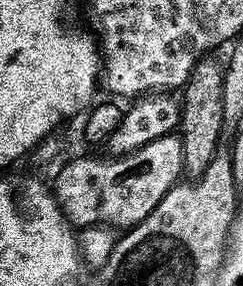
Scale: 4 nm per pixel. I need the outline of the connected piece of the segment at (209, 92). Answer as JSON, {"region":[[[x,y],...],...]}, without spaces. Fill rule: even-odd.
{"region":[[[203,58],[193,67],[190,77],[182,88],[183,96],[180,96],[180,124],[178,132],[181,139],[181,153],[183,157],[183,169],[189,175],[198,176],[210,164],[212,155],[218,149],[216,141],[220,138],[220,122],[224,118],[224,85],[223,71],[220,64],[216,64],[211,58]]]}

